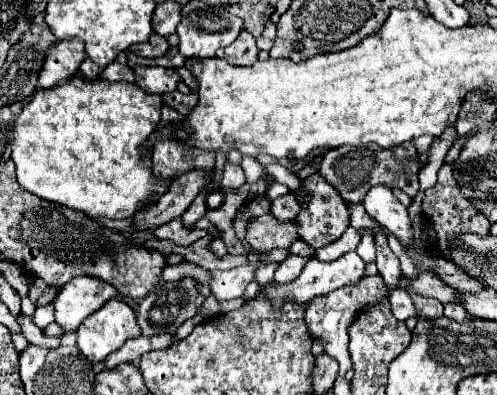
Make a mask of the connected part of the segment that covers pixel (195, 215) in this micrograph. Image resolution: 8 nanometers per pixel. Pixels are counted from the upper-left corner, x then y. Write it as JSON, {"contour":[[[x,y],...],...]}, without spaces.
{"contour":[[[210,183],[208,189],[204,191],[204,195],[198,195],[198,197],[194,199],[194,203],[184,211],[182,221],[184,221],[184,225],[188,225],[188,229],[192,229],[192,227],[196,225],[196,221],[198,221],[200,217],[204,217],[204,213],[206,213],[206,195],[208,195],[212,189],[214,189],[214,185]]]}

